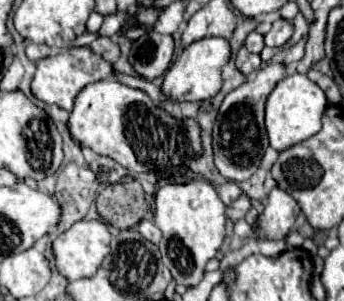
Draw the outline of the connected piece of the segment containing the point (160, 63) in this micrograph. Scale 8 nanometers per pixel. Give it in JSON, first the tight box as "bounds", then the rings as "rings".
{"bounds":[129,31,173,81],"rings":[[[151,31],[137,41],[133,41],[129,61],[137,75],[141,75],[147,81],[153,81],[155,77],[161,77],[173,57],[173,39],[169,35],[161,35],[157,31]]]}

